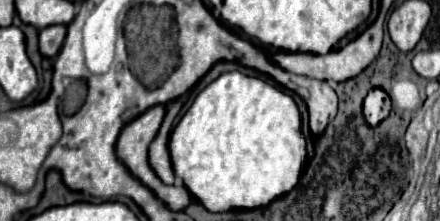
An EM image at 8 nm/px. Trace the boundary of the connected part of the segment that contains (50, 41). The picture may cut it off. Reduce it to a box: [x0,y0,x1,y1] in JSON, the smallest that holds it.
[40,24,66,56]

